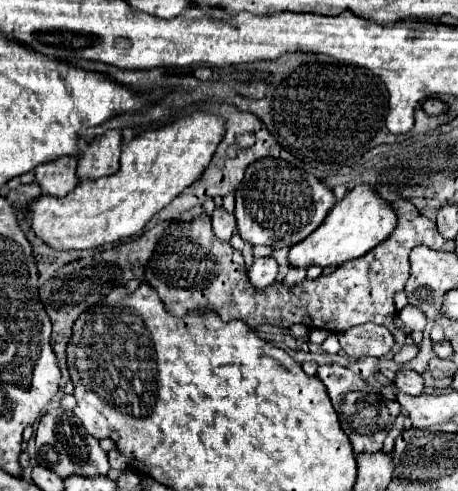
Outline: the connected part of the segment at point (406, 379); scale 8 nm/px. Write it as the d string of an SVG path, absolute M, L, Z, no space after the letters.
M400 369L396 373L394 385L400 391L404 391L406 395L422 395L424 393L424 379L416 371L412 371L412 369Z

